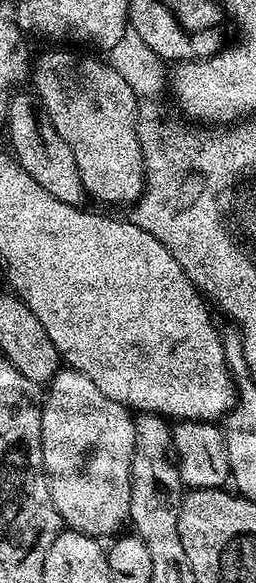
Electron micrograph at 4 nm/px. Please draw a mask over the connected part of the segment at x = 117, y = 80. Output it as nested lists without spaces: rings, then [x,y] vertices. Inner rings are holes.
[[[71,51],[45,52],[36,63],[34,60],[29,79],[32,84],[35,82],[33,91],[47,122],[53,124],[61,137],[65,137],[65,145],[73,149],[73,157],[77,157],[77,169],[81,173],[88,196],[92,200],[100,199],[103,203],[136,203],[143,194],[145,168],[141,134],[135,128],[141,103],[129,81],[125,81],[125,77],[121,77],[121,73],[117,73],[117,69],[111,67],[106,58],[74,55]]]

